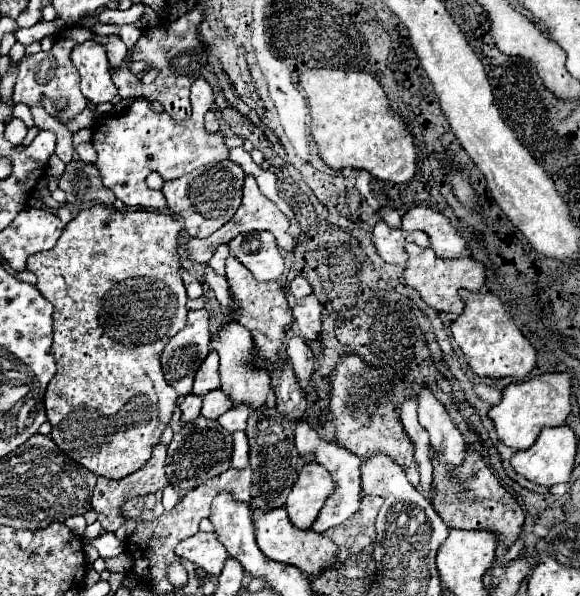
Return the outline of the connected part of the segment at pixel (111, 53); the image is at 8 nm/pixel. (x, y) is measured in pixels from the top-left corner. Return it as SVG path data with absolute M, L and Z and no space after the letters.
M108 36L108 44L106 44L104 48L106 48L106 52L108 52L108 60L110 60L112 68L120 66L122 60L124 60L124 56L126 56L126 52L128 52L128 48L126 48L126 44L120 40L120 36Z

